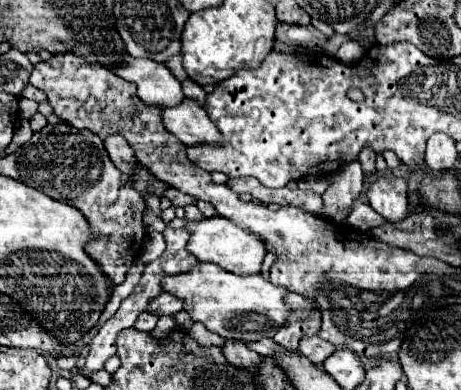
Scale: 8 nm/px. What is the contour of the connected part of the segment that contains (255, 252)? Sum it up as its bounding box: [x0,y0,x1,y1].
[188,216,268,274]

